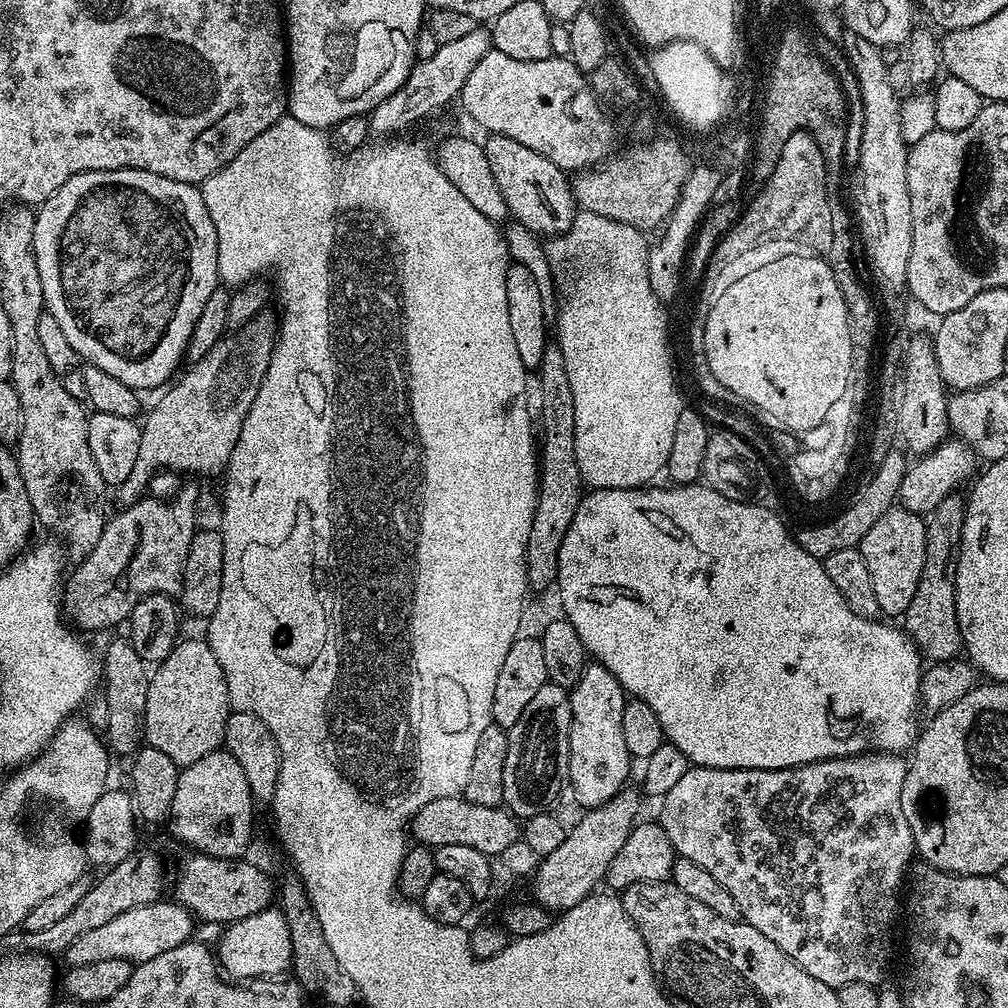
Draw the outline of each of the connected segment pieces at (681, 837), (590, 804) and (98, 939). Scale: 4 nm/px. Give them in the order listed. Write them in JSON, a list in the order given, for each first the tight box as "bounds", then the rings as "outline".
[{"bounds":[658,752,914,985],"outline":[[[866,752],[862,756],[819,760],[813,764],[782,770],[692,766],[662,797],[661,804],[664,805],[660,808],[658,823],[666,830],[666,836],[670,838],[677,856],[685,856],[698,862],[702,870],[707,870],[726,890],[730,890],[730,898],[734,898],[743,923],[761,931],[770,942],[774,942],[792,961],[798,962],[818,981],[828,985],[828,980],[844,980],[844,985],[850,985],[851,982],[856,982],[856,976],[876,976],[880,968],[890,970],[892,966],[892,930],[896,920],[896,907],[899,904],[901,907],[902,889],[909,875],[908,863],[912,856],[914,860],[910,822],[906,822],[906,814],[902,814],[902,782],[907,769],[905,757],[895,752]]]},{"bounds":[568,662,630,810],"outline":[[[595,662],[585,663],[584,672],[576,685],[570,689],[572,721],[568,739],[568,779],[570,792],[576,795],[581,809],[591,810],[608,804],[610,798],[625,791],[628,780],[630,757],[622,735],[622,710],[626,703],[623,686]]]},{"bounds":[62,898,194,967],"outline":[[[161,898],[155,904],[134,906],[134,910],[126,910],[126,914],[118,914],[103,926],[87,931],[86,934],[74,939],[62,956],[63,959],[69,960],[68,964],[71,967],[102,962],[106,958],[143,962],[150,958],[158,958],[158,954],[166,954],[166,950],[174,950],[189,943],[193,939],[192,924],[194,925],[194,917],[187,908],[171,899]]]}]

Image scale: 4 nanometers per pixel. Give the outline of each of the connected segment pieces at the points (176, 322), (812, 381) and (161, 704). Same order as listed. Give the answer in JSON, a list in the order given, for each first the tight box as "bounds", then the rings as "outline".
[{"bounds":[34,168,221,390],"outline":[[[137,168],[83,172],[70,178],[66,186],[59,188],[45,204],[39,205],[34,226],[34,254],[38,258],[38,274],[42,278],[46,311],[58,318],[58,326],[62,326],[66,339],[70,346],[74,346],[81,361],[104,370],[106,374],[118,378],[119,382],[135,390],[156,388],[164,383],[167,385],[173,379],[172,371],[179,366],[180,359],[185,359],[190,334],[194,334],[194,324],[198,322],[202,310],[206,310],[210,294],[214,294],[221,283],[218,234],[214,230],[214,222],[210,222],[210,210],[206,210],[203,191],[197,185],[178,182],[174,178],[162,178],[162,174],[150,174]]]},{"bounds":[705,257,853,432],"outline":[[[788,257],[787,260],[777,264],[766,265],[766,270],[755,272],[750,278],[745,278],[739,286],[733,286],[724,300],[716,306],[716,312],[710,314],[708,329],[705,330],[705,356],[710,371],[718,382],[732,392],[738,401],[745,400],[753,404],[760,412],[765,412],[776,424],[789,428],[792,432],[808,432],[811,428],[819,429],[823,419],[838,398],[844,394],[844,376],[847,375],[848,362],[852,359],[853,345],[850,342],[850,326],[848,325],[848,311],[846,302],[842,298],[842,290],[834,278],[830,266],[818,264],[813,260],[801,260],[799,257]]]},{"bounds":[144,639,230,766],"outline":[[[181,639],[176,649],[155,665],[148,684],[144,730],[147,747],[162,750],[166,758],[183,766],[206,758],[206,754],[224,744],[230,713],[226,674],[222,674],[222,666],[218,666],[207,639]]]}]

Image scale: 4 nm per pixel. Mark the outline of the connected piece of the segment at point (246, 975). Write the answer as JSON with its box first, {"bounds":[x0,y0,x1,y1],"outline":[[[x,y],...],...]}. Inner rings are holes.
{"bounds":[214,908,291,982],"outline":[[[267,908],[249,918],[236,920],[223,932],[214,955],[219,971],[229,981],[256,982],[261,978],[280,978],[291,969],[291,936],[284,914],[279,909]]]}

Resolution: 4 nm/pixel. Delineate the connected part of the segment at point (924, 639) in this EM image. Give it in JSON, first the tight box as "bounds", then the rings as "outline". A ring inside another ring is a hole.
{"bounds":[902,494,965,662],"outline":[[[953,494],[942,498],[942,502],[938,502],[938,506],[924,517],[926,562],[922,562],[922,578],[918,578],[918,590],[902,617],[902,628],[928,662],[955,660],[962,652],[956,617],[956,559],[962,542],[965,507],[965,497]]]}

